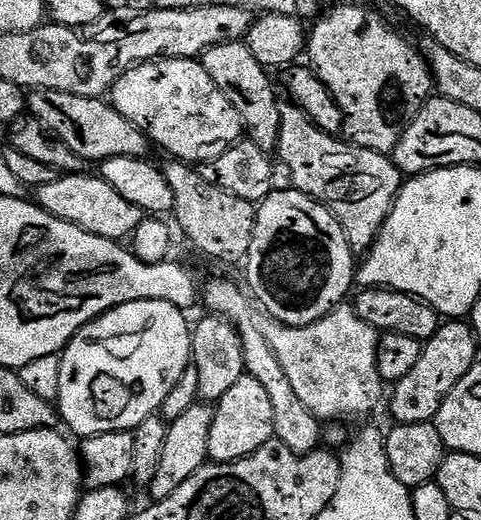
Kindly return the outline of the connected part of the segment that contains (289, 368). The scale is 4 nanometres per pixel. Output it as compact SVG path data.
M352 306L336 308L319 322L307 326L269 322L264 330L295 395L318 420L328 422L336 416L369 416L380 404L382 407L383 381L377 365L379 333L367 326Z

